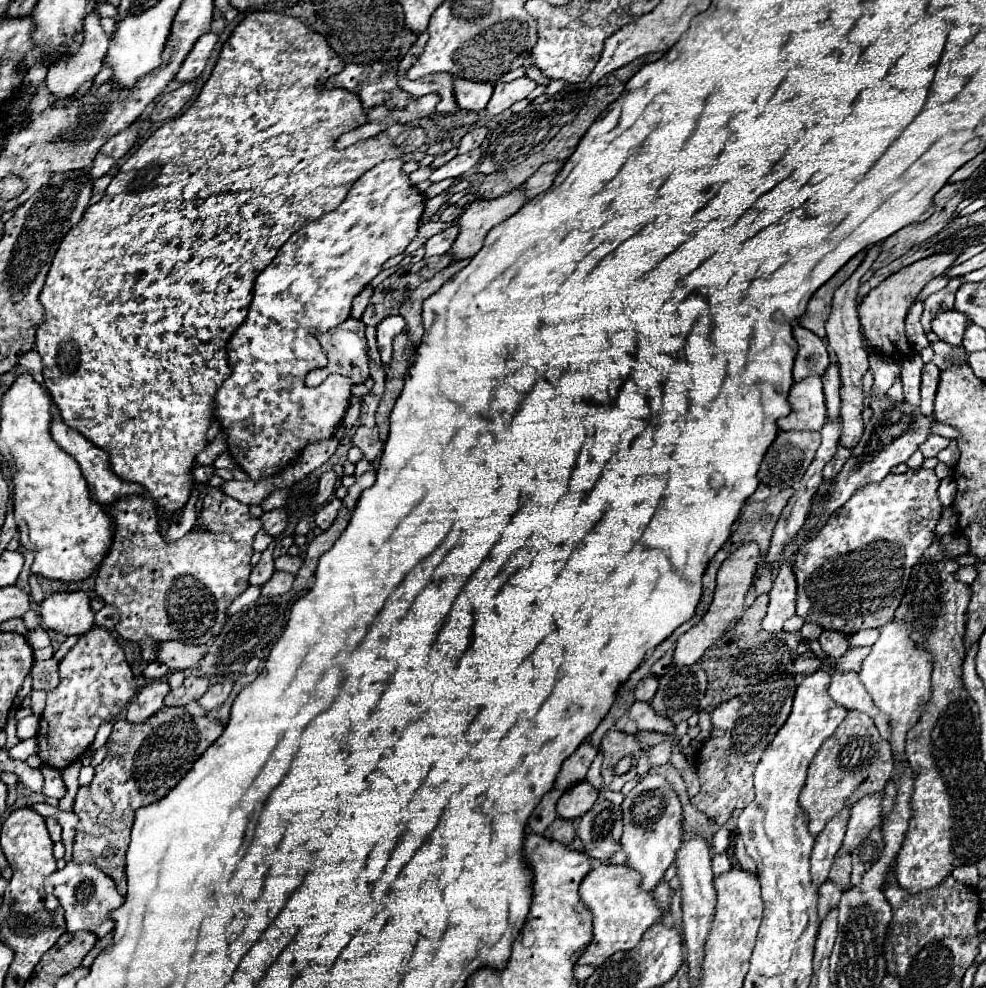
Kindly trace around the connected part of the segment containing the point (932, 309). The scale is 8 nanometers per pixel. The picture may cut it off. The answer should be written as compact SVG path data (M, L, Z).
M951 278L949 284L931 294L925 302L923 302L923 316L921 316L921 324L925 328L925 332L931 332L931 322L933 322L933 316L937 316L939 312L945 312L945 310L951 310L953 304L955 304L955 292L957 288L961 286L961 278Z

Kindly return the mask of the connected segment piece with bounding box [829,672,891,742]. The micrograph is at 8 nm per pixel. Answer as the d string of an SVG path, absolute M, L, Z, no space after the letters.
M853 672L847 674L833 674L829 694L837 704L843 704L847 708L855 708L859 712L865 712L867 716L873 718L875 726L879 728L879 734L883 740L891 740L891 730L889 730L889 718L881 716L881 710L875 708L871 700L865 700L867 692L865 686L861 684L859 676Z

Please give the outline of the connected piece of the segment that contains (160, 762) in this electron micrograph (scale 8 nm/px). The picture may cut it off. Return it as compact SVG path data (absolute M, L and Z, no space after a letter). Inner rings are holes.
M163 706L141 724L117 720L107 742L107 756L95 768L91 784L81 786L73 812L79 816L73 862L91 862L117 884L121 896L127 894L125 852L135 818L135 810L161 800L193 766L193 762L221 736L223 724L211 716L191 716L183 706Z

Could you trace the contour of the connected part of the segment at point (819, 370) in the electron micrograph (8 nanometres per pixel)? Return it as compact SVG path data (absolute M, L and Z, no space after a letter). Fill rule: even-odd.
M801 326L793 328L793 336L799 344L799 352L795 358L795 368L793 368L795 382L801 382L803 378L813 374L823 376L823 372L829 366L829 354L827 354L825 342Z

